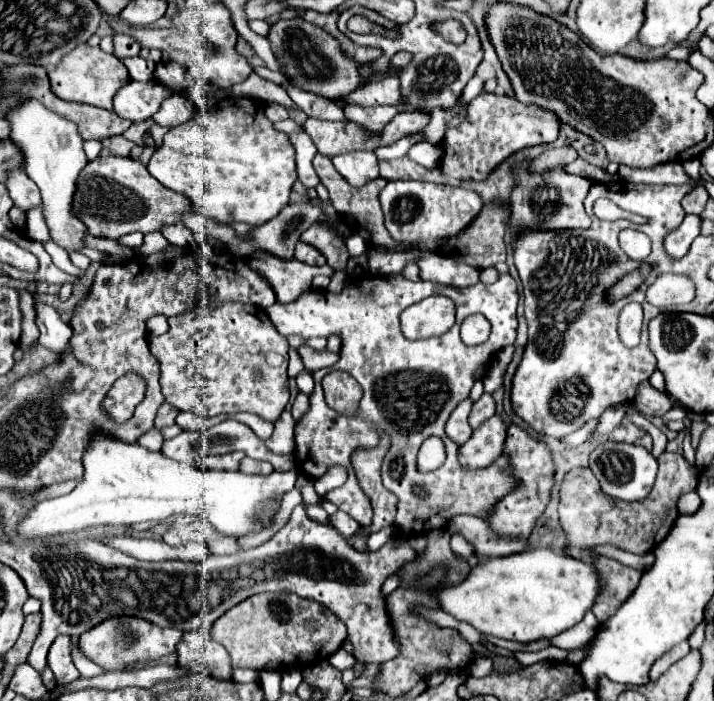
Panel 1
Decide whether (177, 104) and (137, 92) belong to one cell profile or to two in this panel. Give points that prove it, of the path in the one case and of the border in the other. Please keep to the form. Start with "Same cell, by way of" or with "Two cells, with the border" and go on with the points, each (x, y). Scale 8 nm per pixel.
Two cells, with the border (151, 119), (152, 115), (154, 115), (154, 113), (156, 113), (156, 111), (160, 109), (162, 103), (166, 99), (168, 99), (168, 97), (174, 95)

